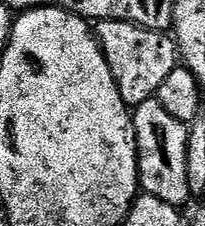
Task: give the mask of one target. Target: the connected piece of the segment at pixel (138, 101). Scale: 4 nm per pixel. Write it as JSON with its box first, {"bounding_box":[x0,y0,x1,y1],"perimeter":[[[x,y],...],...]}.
{"bounding_box":[96,20,180,109],"perimeter":[[[127,20],[97,21],[96,35],[104,58],[112,70],[112,78],[116,78],[120,98],[124,98],[131,109],[155,99],[160,86],[164,86],[164,78],[172,74],[180,60],[175,41],[166,32],[157,32]]]}

